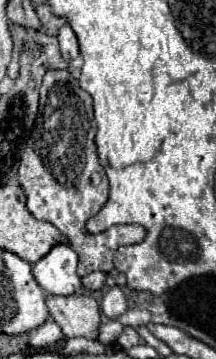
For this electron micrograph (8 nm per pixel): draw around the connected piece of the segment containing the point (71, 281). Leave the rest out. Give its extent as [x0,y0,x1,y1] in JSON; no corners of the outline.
[32,244,82,296]

